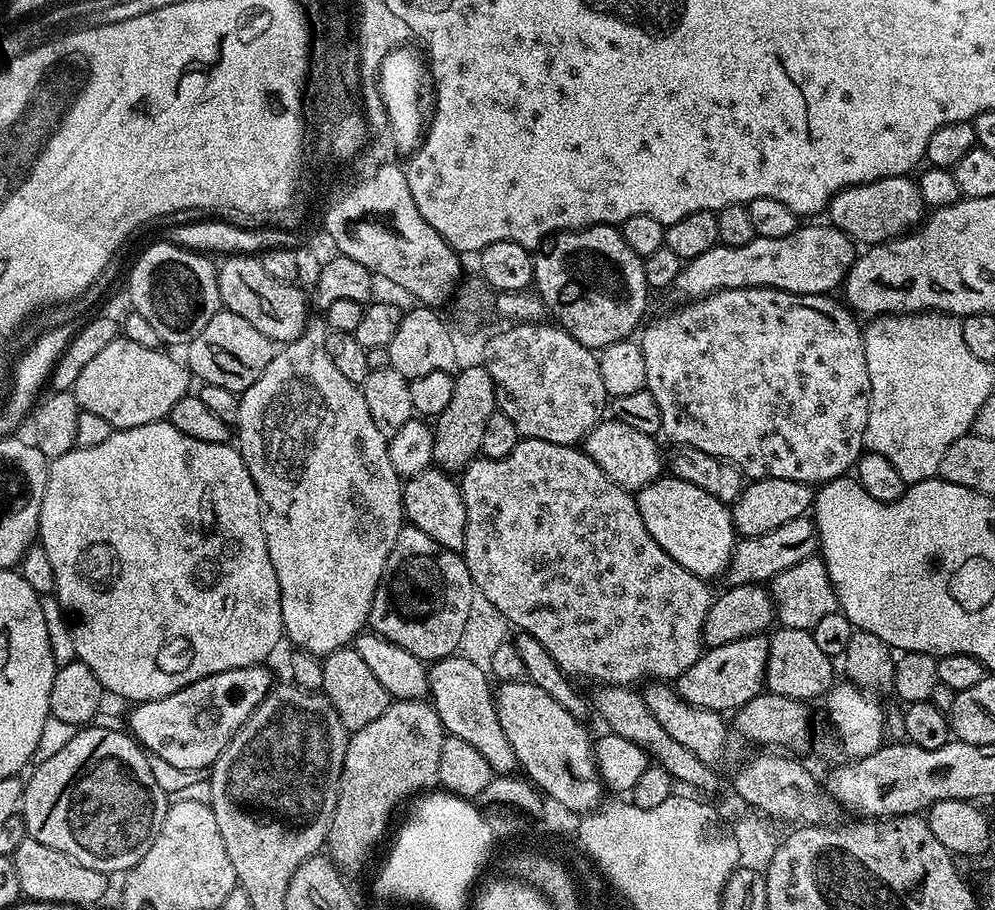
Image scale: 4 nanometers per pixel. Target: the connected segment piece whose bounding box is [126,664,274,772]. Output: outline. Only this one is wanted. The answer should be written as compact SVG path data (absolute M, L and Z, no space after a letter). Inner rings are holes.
M264 664L222 670L166 698L137 703L128 716L126 728L136 743L157 761L165 760L180 772L191 768L208 770L273 687L272 672Z

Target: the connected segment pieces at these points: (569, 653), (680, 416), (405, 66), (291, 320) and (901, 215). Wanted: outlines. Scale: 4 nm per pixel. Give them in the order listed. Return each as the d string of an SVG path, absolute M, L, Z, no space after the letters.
M521 438L518 446L506 454L506 458L490 460L477 458L468 463L463 469L458 480L462 502L466 502L466 538L462 555L466 566L470 570L474 588L481 591L501 611L513 629L521 633L538 638L542 646L554 658L554 662L565 676L589 676L597 680L597 685L625 685L636 686L639 680L643 682L674 682L702 655L704 644L704 623L708 617L708 607L714 599L713 593L708 593L708 588L703 579L695 576L690 570L678 566L654 538L650 538L650 530L642 522L642 514L638 514L638 506L633 493L622 486L618 486L579 447L570 444L555 444Z
M724 288L710 296L684 302L677 312L672 312L669 316L660 316L648 329L645 327L644 337L639 337L638 343L642 350L642 358L646 358L646 391L654 394L654 402L658 402L658 411L662 413L663 435L668 435L673 440L673 445L693 448L728 460L740 468L745 477L752 480L764 480L769 476L819 486L827 480L836 480L851 473L856 467L856 461L865 451L864 435L868 425L868 403L872 391L870 374L866 370L866 350L861 321L847 303L839 299L836 301L836 298L832 294L794 294L777 288Z
M410 46L396 48L381 63L376 79L377 88L390 124L392 146L398 155L410 158L426 137L432 113L435 111L435 88L431 69L417 49Z
M228 254L221 260L224 261L219 261L216 277L220 302L227 311L246 318L254 330L262 330L262 334L277 345L283 346L303 337L306 331L304 323L308 320L307 312L310 309L303 287L278 282L278 278L273 278L255 255Z
M911 175L891 176L843 188L829 202L826 216L832 227L842 230L861 245L871 246L913 231L925 219L926 205L920 197L919 183Z

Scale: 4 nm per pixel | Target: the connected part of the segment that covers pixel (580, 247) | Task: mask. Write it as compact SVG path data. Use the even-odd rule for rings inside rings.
M589 224L587 228L577 228L575 230L561 230L545 239L542 247L534 256L534 288L538 293L543 307L552 311L551 319L555 321L559 327L571 334L578 342L582 342L582 346L599 350L610 346L619 340L627 340L633 335L632 331L636 327L641 327L640 319L644 316L644 311L648 308L648 295L650 289L646 282L646 270L644 269L644 257L634 254L634 250L630 250L630 245L626 242L626 238L622 238L619 227L615 224Z

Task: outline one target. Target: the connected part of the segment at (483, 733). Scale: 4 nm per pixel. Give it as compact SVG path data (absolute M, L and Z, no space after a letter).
M453 654L435 661L428 668L428 691L430 703L436 709L440 725L448 736L462 738L462 742L470 742L486 762L490 762L493 773L512 774L517 771L516 755L502 734L502 726L498 722L493 685L488 685L489 673L483 672L473 662Z

